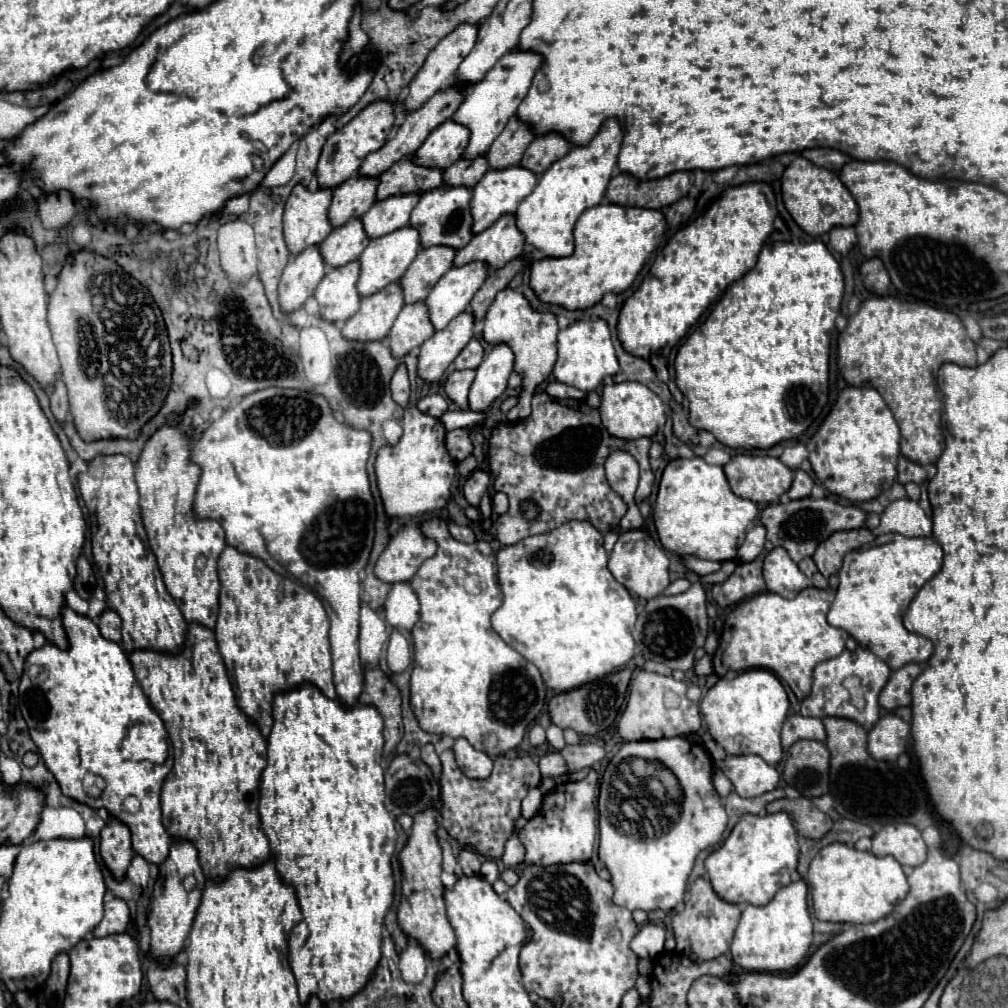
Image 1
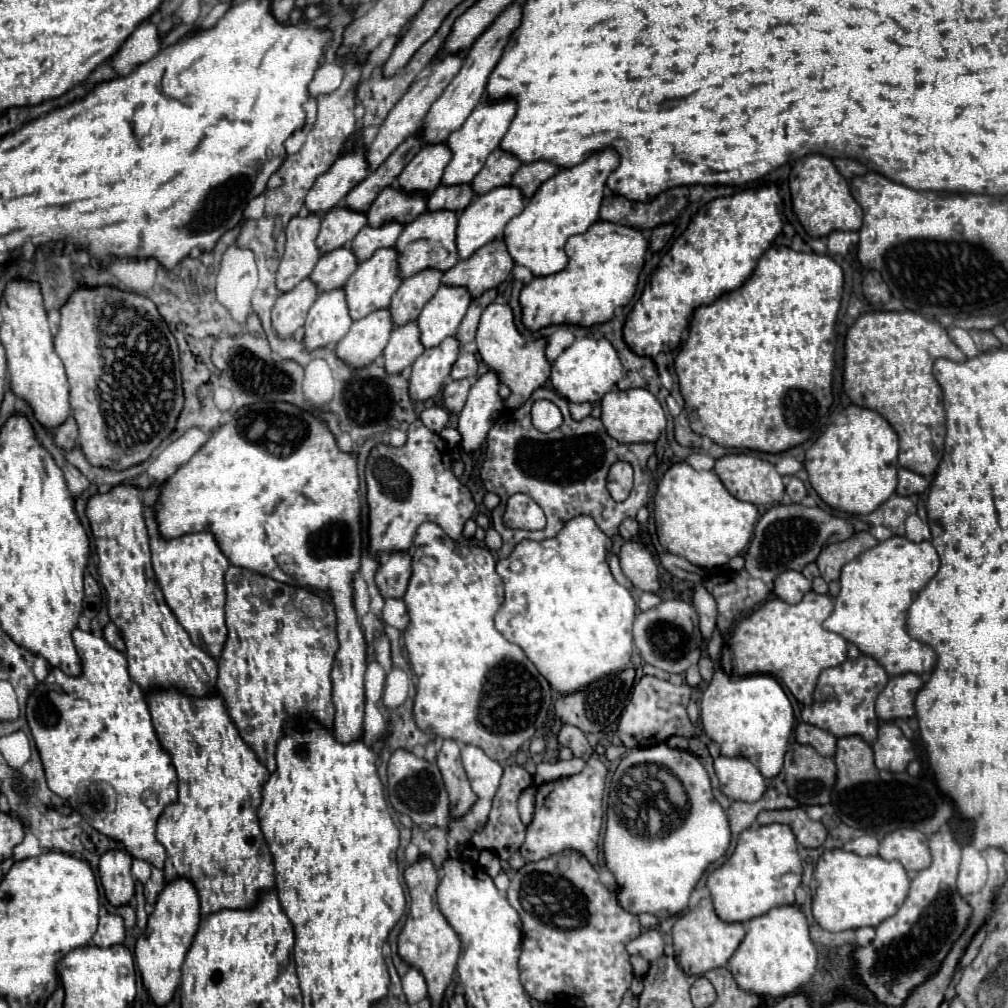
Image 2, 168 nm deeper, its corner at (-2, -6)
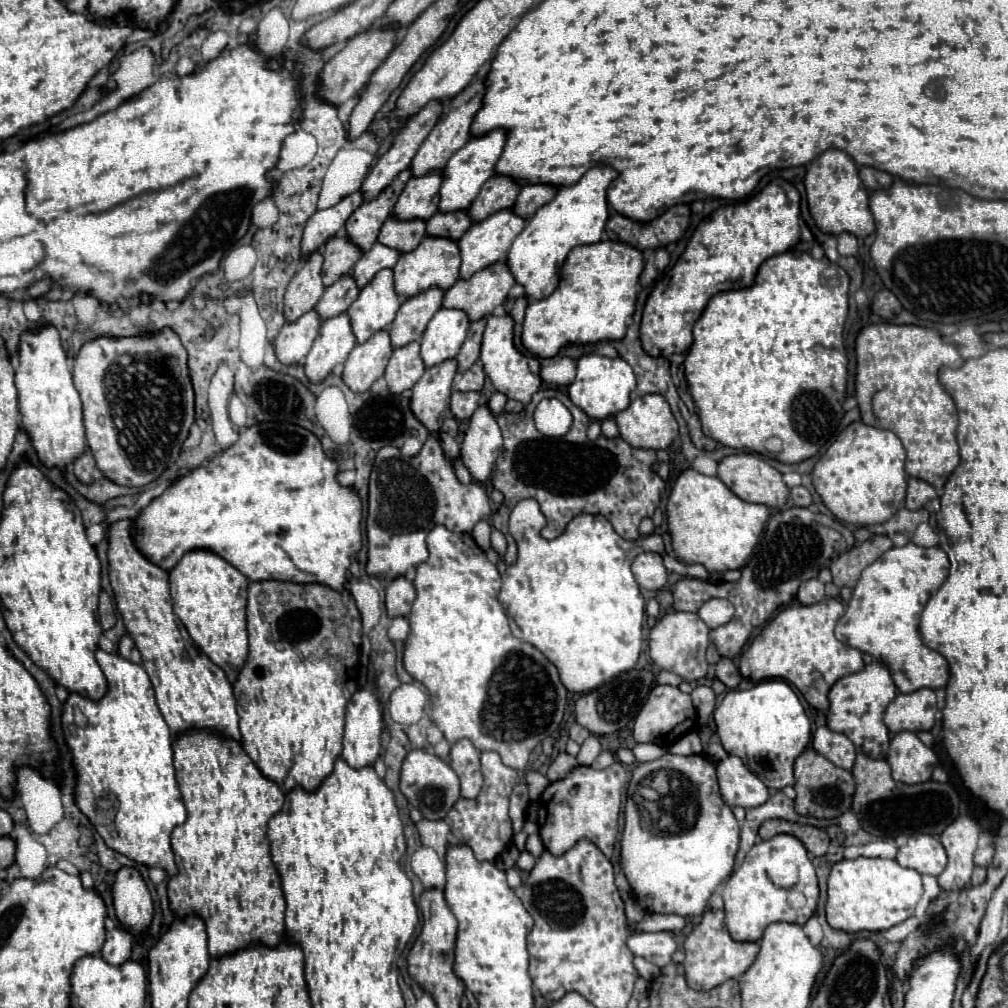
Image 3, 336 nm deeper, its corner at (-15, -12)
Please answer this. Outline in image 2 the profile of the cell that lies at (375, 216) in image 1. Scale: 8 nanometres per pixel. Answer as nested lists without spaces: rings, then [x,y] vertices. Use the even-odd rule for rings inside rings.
[[[390,220],[378,228],[372,226],[364,226],[356,238],[352,240],[350,248],[356,254],[356,258],[362,262],[366,258],[370,258],[378,248],[386,248],[386,246],[394,246],[394,242],[398,240],[398,234],[404,230],[404,224]]]

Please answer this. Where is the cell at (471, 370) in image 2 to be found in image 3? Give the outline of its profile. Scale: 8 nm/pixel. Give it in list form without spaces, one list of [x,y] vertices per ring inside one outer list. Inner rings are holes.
[[[475,362],[467,372],[463,372],[459,378],[457,378],[457,390],[459,392],[479,392],[485,384],[485,372],[483,372],[483,366],[481,362]]]

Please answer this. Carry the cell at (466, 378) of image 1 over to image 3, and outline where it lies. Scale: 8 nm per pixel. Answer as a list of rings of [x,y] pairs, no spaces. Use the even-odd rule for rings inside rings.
[[[453,392],[451,394],[451,414],[457,420],[467,420],[479,406],[479,392]]]

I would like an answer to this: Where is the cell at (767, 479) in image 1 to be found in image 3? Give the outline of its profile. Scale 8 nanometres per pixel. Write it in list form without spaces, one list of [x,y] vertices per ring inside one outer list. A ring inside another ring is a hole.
[[[741,452],[741,454],[731,454],[725,456],[719,462],[717,468],[717,476],[719,480],[723,480],[723,484],[727,484],[727,488],[731,488],[731,492],[735,492],[735,496],[739,496],[741,500],[747,502],[755,502],[755,504],[765,504],[769,508],[783,508],[785,502],[789,500],[789,488],[785,486],[781,472],[777,472],[773,466],[769,466],[761,454],[749,454],[749,452]]]

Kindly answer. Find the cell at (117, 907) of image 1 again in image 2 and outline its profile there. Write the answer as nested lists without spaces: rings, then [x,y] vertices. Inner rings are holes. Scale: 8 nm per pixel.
[[[104,914],[94,934],[96,946],[114,946],[124,942],[124,918],[118,914]]]

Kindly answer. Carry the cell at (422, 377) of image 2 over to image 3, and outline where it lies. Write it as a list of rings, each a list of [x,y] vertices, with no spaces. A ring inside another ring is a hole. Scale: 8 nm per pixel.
[[[445,360],[433,368],[427,368],[421,380],[411,388],[411,412],[429,430],[437,430],[441,412],[449,406],[451,382],[457,372],[455,360]]]

